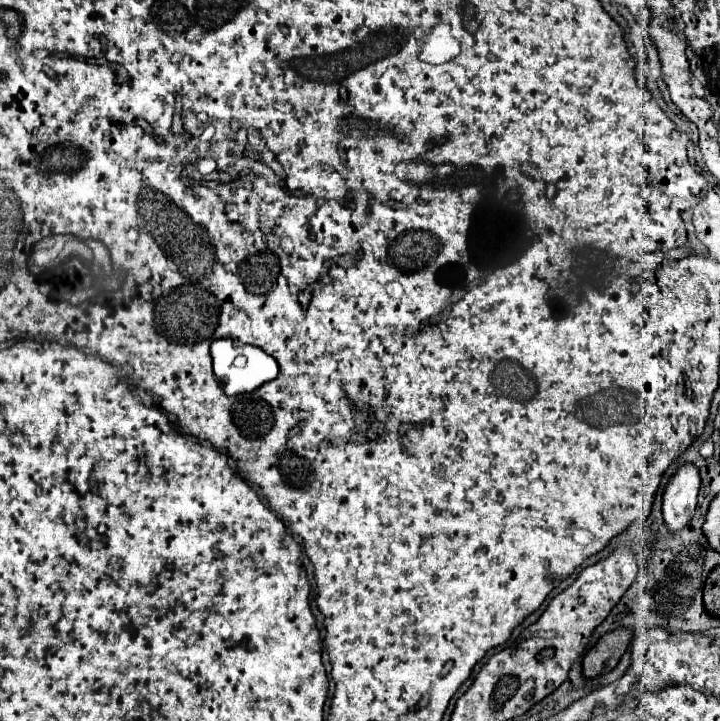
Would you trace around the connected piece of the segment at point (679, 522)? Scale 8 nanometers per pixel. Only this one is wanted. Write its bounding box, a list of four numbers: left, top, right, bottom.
[663,464,699,534]

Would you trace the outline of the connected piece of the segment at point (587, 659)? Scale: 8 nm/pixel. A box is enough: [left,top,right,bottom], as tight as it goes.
[583,630,633,678]

